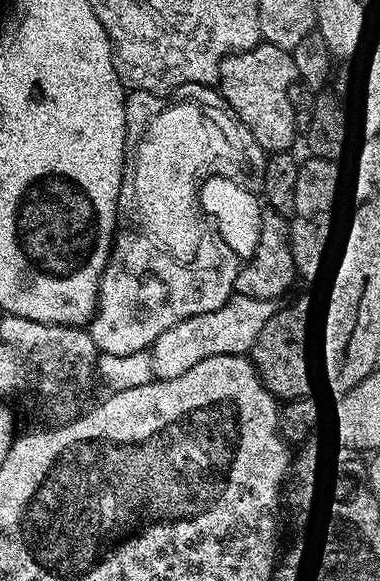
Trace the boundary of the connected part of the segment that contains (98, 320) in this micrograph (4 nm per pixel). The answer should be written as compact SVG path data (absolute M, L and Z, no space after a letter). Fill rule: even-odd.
M184 84L181 88L175 88L173 92L167 94L157 94L155 92L137 92L135 90L127 93L124 105L126 106L126 142L124 147L130 159L126 164L126 175L124 184L120 187L120 197L116 207L116 230L112 238L112 253L108 256L108 261L104 267L104 273L100 279L100 289L96 295L96 312L90 321L90 331L92 340L97 349L104 352L110 358L119 358L130 355L134 352L143 352L151 349L152 343L158 338L158 334L166 334L178 322L182 322L191 316L198 314L210 314L210 310L218 310L227 302L228 297L233 295L236 286L236 274L238 271L238 257L226 242L216 233L215 227L206 219L200 210L200 199L198 197L198 182L209 176L221 176L231 180L248 182L248 179L263 181L264 161L266 153L262 146L250 134L250 130L245 124L241 124L231 112L228 111L219 91L215 87L207 84Z

